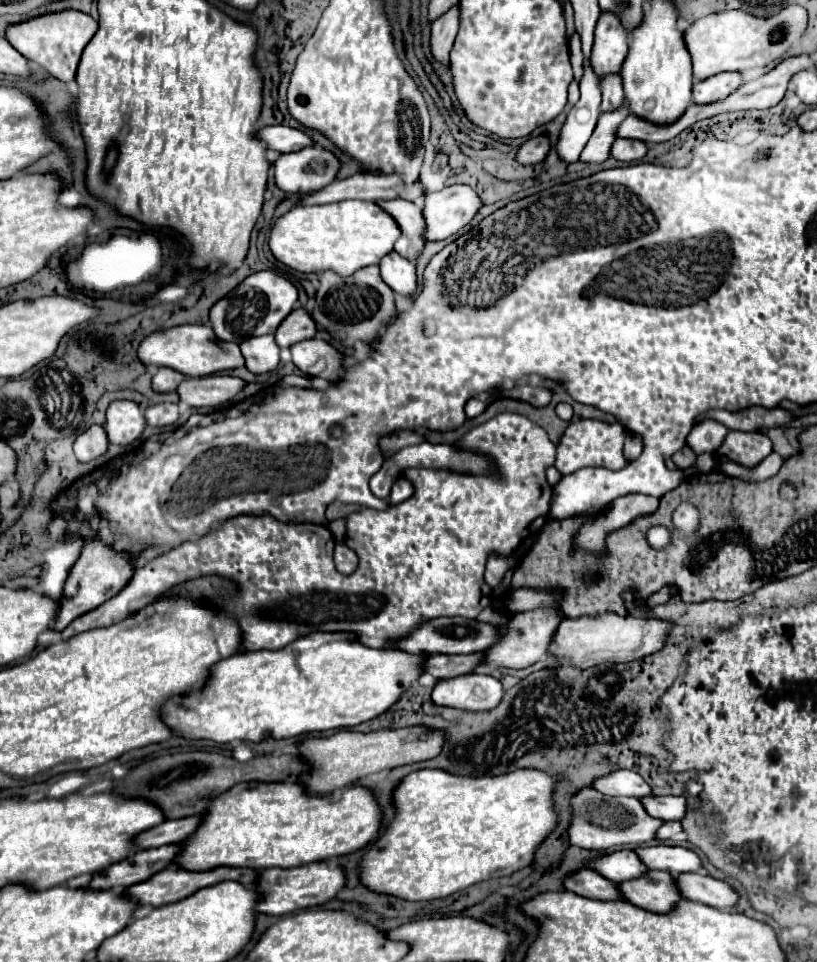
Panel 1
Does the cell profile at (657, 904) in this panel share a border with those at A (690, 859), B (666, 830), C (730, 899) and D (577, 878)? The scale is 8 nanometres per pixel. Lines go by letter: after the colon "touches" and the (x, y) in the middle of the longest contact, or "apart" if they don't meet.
A: touches (662, 870)
B: apart
C: touches (677, 887)
D: touches (617, 891)

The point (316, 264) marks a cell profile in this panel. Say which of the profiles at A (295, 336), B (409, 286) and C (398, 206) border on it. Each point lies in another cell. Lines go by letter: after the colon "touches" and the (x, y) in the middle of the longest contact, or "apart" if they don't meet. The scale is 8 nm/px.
A: apart
B: touches (385, 255)
C: touches (393, 221)

